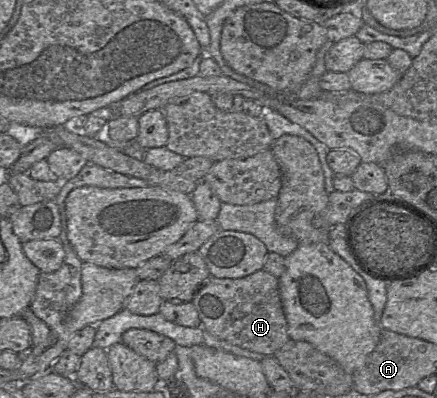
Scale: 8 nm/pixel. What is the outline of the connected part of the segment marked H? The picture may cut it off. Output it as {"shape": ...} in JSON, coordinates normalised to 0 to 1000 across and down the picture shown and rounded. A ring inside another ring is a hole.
{"shape":[[[593,678],[556,698],[481,693],[439,754],[467,832],[526,864],[609,894],[625,894],[661,854],[638,701]]]}

